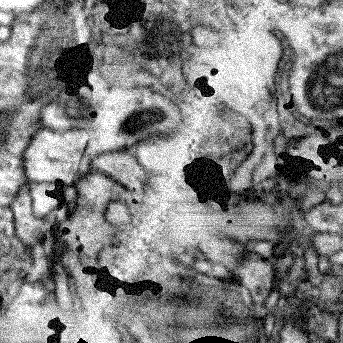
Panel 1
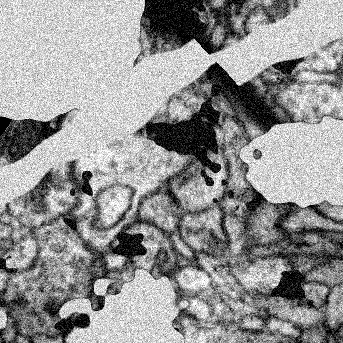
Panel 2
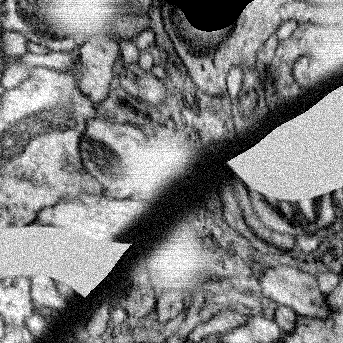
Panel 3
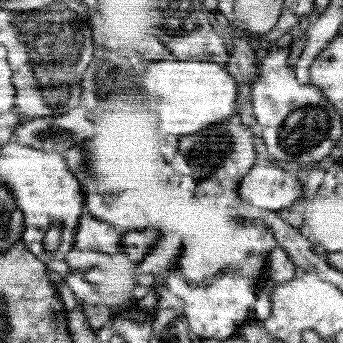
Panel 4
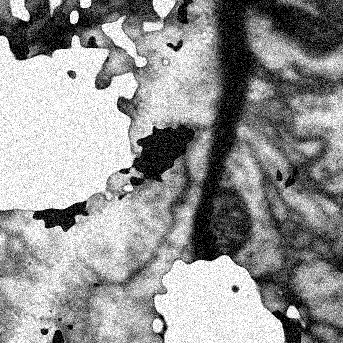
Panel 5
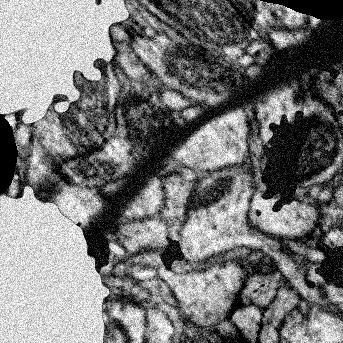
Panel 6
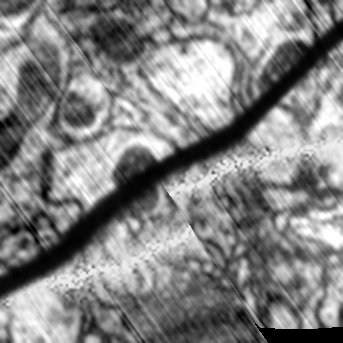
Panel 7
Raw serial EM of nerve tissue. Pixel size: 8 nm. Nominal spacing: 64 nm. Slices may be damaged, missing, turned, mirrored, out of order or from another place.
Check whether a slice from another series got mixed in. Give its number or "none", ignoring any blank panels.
5

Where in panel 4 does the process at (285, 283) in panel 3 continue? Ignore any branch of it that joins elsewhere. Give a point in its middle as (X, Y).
(267, 187)

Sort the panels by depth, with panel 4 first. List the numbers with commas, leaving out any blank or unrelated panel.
4, 6, 2, 1, 7, 3

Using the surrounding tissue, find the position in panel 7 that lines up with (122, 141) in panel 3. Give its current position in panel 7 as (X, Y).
(90, 82)

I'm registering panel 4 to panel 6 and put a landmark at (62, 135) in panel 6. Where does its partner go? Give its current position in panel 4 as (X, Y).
(37, 102)

